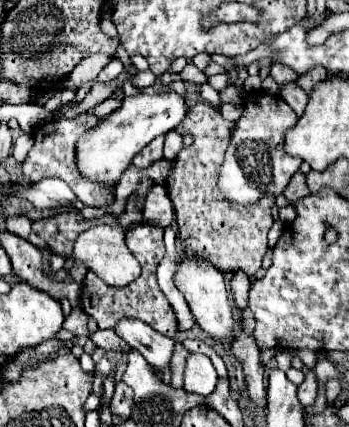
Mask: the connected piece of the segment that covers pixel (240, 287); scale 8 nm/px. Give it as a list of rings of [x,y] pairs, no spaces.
[[[235,273],[233,275],[233,281],[231,281],[231,291],[233,291],[233,299],[235,303],[239,305],[239,309],[245,309],[247,307],[247,293],[249,293],[249,287],[251,287],[251,281],[245,273]]]

